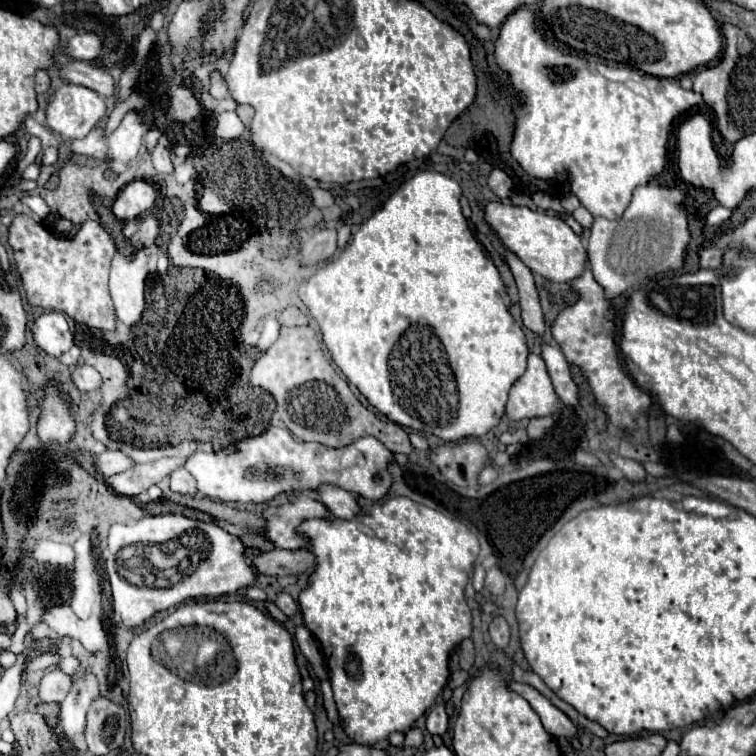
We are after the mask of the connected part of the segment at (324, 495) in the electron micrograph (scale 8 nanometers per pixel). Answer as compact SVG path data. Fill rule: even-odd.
M323 485L319 491L317 491L317 497L325 503L325 507L329 509L329 513L333 517L339 517L339 519L353 519L357 515L363 515L363 507L359 505L359 497L345 491L345 489L339 489L339 487L331 487L331 485Z

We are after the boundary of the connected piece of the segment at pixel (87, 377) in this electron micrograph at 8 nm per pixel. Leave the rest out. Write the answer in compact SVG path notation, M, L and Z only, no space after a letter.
M79 365L73 369L73 381L79 387L79 391L83 391L83 393L97 391L103 383L101 375L93 367L87 367L87 365Z

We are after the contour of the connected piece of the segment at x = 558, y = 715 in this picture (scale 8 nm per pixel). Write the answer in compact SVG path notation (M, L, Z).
M511 681L509 687L529 701L529 705L541 717L547 733L551 733L553 737L579 737L579 727L561 709L557 709L545 695L541 695L535 687L517 683L517 681Z

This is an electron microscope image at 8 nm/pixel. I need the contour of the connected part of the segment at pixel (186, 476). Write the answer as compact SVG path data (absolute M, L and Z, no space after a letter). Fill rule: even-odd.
M183 467L173 471L173 475L171 475L171 491L181 493L181 495L195 495L197 493L195 477Z

